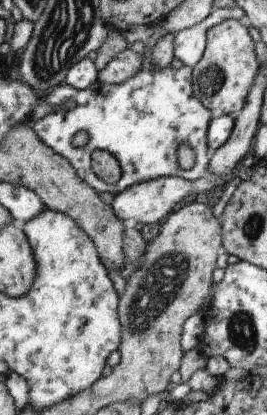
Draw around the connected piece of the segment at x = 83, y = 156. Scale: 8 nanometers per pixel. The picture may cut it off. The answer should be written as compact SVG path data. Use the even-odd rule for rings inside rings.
M144 47L141 54L141 70L121 84L95 81L88 88L75 90L64 82L49 89L40 96L40 103L55 106L62 99L67 99L67 102L73 102L73 108L52 111L31 124L35 136L49 150L65 158L77 178L97 194L121 194L123 190L129 190L129 186L150 181L151 178L178 176L194 181L207 173L210 152L205 132L215 114L194 96L191 88L192 69L183 65L176 70L171 66L155 70L151 66L150 48ZM80 131L87 133L89 139L84 146L77 148L73 145L73 138ZM181 144L187 144L195 156L189 170L183 170L177 164L177 148ZM93 150L109 152L117 160L121 178L115 184L105 184L93 174L89 158Z

